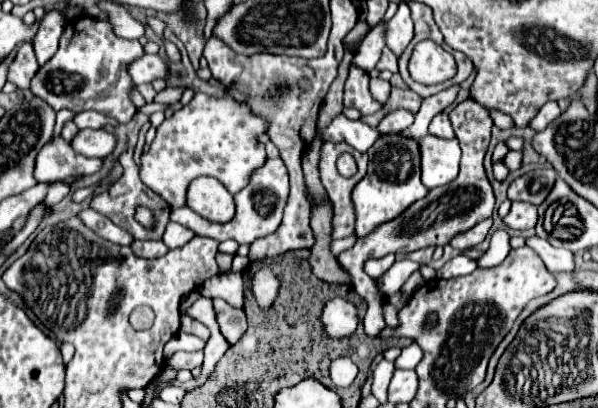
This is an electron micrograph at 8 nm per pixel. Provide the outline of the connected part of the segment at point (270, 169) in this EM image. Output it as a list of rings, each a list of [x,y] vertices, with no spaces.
[[[266,159],[266,163],[256,169],[256,173],[252,173],[248,185],[244,189],[240,189],[240,193],[236,193],[236,215],[232,221],[228,223],[212,223],[208,219],[198,217],[196,213],[192,213],[188,207],[180,207],[180,209],[172,209],[172,221],[192,229],[196,235],[206,235],[206,237],[214,237],[216,241],[226,241],[226,239],[236,239],[240,245],[244,243],[252,243],[258,237],[270,235],[278,229],[280,221],[282,221],[282,211],[288,199],[288,171],[286,165],[282,163],[282,159]]]

